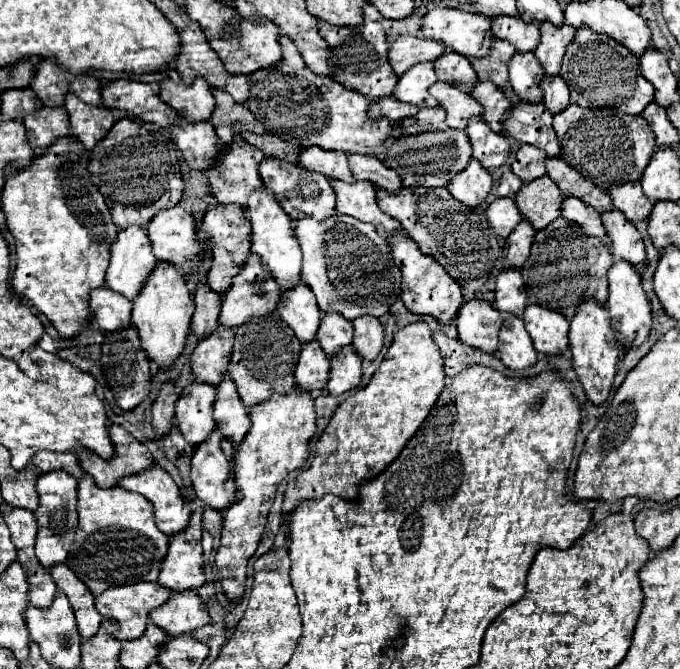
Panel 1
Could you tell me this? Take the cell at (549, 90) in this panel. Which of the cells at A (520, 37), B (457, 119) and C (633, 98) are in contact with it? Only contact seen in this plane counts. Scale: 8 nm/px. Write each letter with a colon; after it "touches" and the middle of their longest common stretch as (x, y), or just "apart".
A: apart
B: apart
C: touches (567, 86)

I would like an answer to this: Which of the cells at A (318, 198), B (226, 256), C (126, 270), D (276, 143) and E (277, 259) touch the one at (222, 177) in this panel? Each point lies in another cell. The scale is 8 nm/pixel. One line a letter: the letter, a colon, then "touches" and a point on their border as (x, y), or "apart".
A: touches (259, 172)
B: touches (230, 204)
C: apart
D: touches (252, 146)
E: touches (250, 196)

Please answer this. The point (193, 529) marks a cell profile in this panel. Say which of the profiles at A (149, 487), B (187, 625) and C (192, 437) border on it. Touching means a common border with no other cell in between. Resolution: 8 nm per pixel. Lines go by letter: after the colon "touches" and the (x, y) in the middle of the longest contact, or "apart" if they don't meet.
A: touches (184, 528)
B: touches (184, 590)
C: apart

